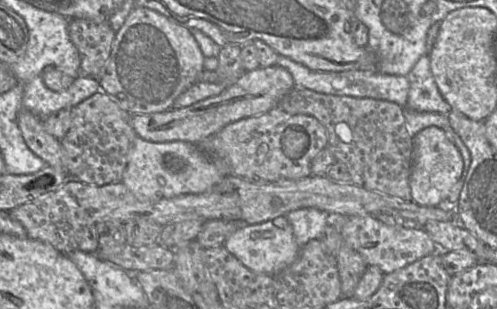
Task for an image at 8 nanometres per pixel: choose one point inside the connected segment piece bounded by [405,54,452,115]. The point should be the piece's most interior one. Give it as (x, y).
(424, 96)

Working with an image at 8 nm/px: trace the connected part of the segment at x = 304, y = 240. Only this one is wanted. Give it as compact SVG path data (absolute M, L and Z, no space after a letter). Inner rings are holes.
M301 208L289 212L286 217L292 224L297 244L302 248L311 240L321 239L333 215L316 208Z

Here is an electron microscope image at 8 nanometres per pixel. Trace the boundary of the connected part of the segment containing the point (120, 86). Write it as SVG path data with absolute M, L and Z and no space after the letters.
M134 7L116 32L110 56L98 81L101 91L131 115L163 112L171 109L177 97L199 81L205 59L189 28L152 9Z

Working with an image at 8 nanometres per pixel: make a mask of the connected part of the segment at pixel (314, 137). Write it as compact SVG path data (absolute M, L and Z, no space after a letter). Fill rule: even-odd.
M278 106L223 127L211 139L213 150L227 164L231 174L250 179L276 181L311 175L312 161L328 145L324 125L310 115L293 115Z

